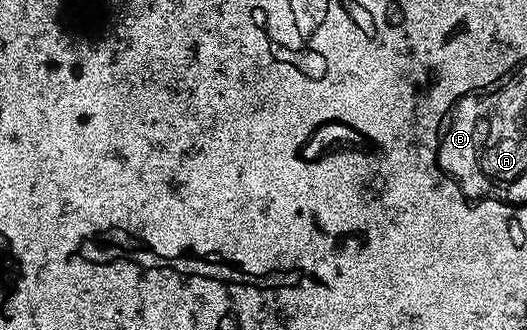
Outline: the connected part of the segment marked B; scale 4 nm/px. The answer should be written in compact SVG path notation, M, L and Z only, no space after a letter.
M490 81L481 83L477 87L471 87L460 94L450 96L450 101L444 106L440 113L440 122L436 126L436 174L440 178L451 184L456 184L462 188L462 192L470 196L480 196L484 198L490 194L496 186L490 186L482 176L478 176L478 158L486 154L478 154L480 150L490 148L490 138L492 138L492 124L496 116L510 116L508 112L500 112L500 98Z

